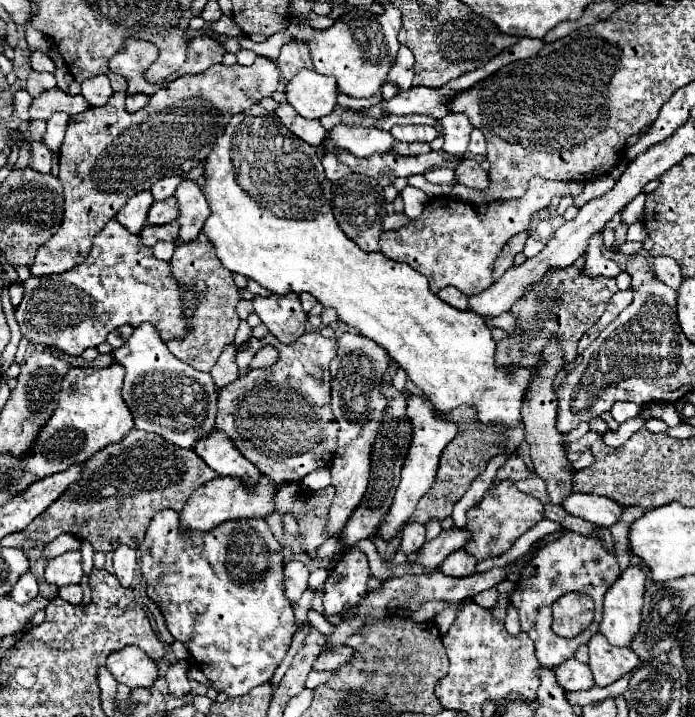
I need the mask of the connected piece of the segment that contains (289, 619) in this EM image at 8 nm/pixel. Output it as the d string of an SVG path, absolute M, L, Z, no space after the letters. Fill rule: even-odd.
M160 510L152 522L150 528L146 532L144 542L140 544L140 568L146 580L146 594L152 602L156 602L156 606L160 608L164 620L166 620L166 628L168 632L184 642L184 646L188 648L188 652L192 654L196 666L206 674L206 678L212 682L212 686L218 692L226 692L228 696L240 696L240 694L248 694L252 688L266 684L274 670L280 666L280 662L284 660L286 652L290 650L292 644L292 636L296 632L294 626L294 608L288 604L286 596L284 596L284 578L282 578L282 568L284 568L284 558L282 558L282 546L278 544L278 540L272 536L272 530L268 528L264 518L246 518L246 520L226 520L224 524L218 524L216 528L212 528L210 532L198 532L198 530L180 530L180 512L174 510Z

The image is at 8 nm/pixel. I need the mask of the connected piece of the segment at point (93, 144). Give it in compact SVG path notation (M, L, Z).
M258 56L252 66L216 64L202 74L180 76L166 88L160 88L150 98L150 102L134 114L126 112L124 94L116 92L104 106L88 108L86 112L72 116L66 128L66 138L60 148L58 178L64 184L64 194L66 194L64 220L56 236L52 236L44 246L40 246L36 262L30 268L30 272L34 276L50 276L68 272L74 266L82 264L92 248L92 238L96 236L96 232L100 232L108 224L108 220L116 216L116 212L126 204L126 200L136 196L140 190L148 190L156 180L164 176L174 176L174 174L180 176L192 170L198 162L202 162L208 156L214 138L222 134L224 124L230 120L230 116L258 104L260 98L264 96L272 96L278 88L278 82L280 82L280 72L276 64L270 58Z

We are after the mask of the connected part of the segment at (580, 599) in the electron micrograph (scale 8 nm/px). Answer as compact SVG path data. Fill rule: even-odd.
M572 592L554 604L554 634L572 638L584 632L594 620L594 602L588 594Z

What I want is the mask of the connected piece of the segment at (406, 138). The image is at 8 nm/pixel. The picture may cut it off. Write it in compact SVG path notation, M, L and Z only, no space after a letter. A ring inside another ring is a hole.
M396 126L390 132L400 142L432 142L438 136L432 126Z

